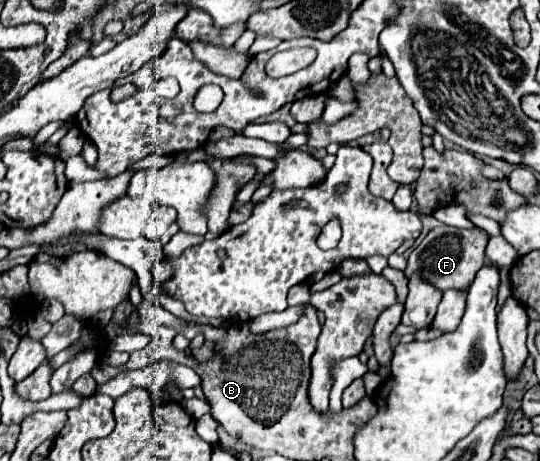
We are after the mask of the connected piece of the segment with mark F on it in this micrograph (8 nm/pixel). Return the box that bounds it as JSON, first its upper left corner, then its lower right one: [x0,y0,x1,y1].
[408,226,488,292]

